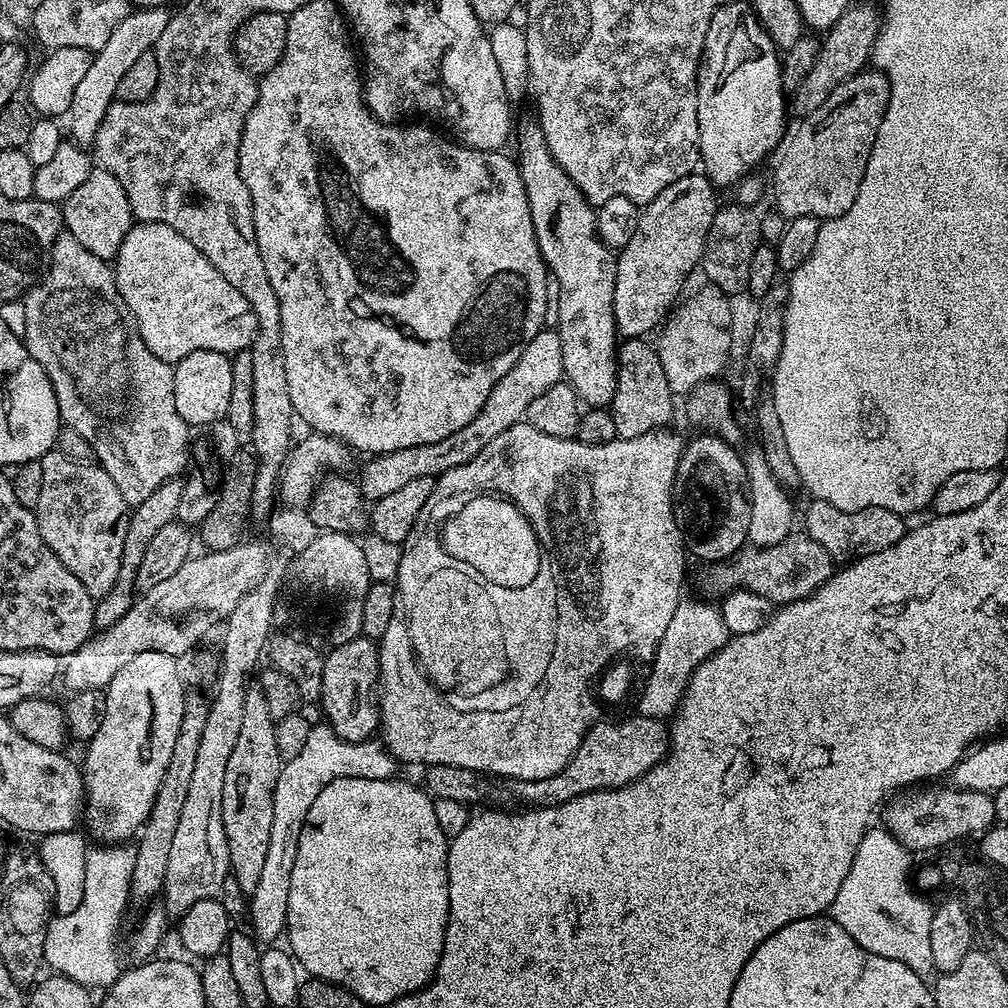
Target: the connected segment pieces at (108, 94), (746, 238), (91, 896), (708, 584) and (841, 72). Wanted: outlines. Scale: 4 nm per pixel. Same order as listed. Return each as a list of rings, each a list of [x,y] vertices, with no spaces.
[[[167,7],[136,8],[129,11],[128,16],[122,18],[122,22],[118,22],[118,26],[114,26],[114,34],[110,34],[106,46],[94,53],[90,70],[86,70],[82,82],[78,82],[74,98],[68,107],[66,128],[75,143],[88,146],[95,141],[98,128],[102,126],[102,118],[106,118],[106,110],[110,110],[110,106],[116,100],[118,82],[122,82],[126,70],[130,70],[130,66],[134,66],[134,62],[138,62],[142,54],[155,49],[158,38],[162,38],[162,33],[166,31],[166,26],[171,20],[172,12]]]
[[[731,202],[717,207],[714,222],[710,222],[708,237],[704,240],[704,259],[702,272],[708,275],[707,283],[726,294],[743,292],[748,287],[750,278],[750,261],[754,250],[762,243],[760,239],[760,216],[751,207],[739,202]]]
[[[96,846],[86,862],[86,894],[74,914],[56,914],[46,930],[44,962],[57,976],[65,976],[89,990],[107,989],[119,978],[122,965],[116,953],[116,931],[130,905],[136,853],[128,846]]]
[[[793,530],[784,541],[777,545],[766,545],[764,547],[745,546],[728,557],[727,560],[712,562],[707,565],[708,573],[704,576],[704,588],[712,596],[723,597],[725,594],[744,589],[748,592],[754,592],[768,599],[772,606],[798,602],[810,594],[817,592],[820,587],[828,581],[834,571],[834,561],[814,538],[810,538],[807,532],[803,530]]]
[[[856,2],[845,10],[842,18],[838,18],[838,22],[834,22],[832,28],[823,33],[818,58],[814,58],[814,66],[811,68],[810,74],[806,74],[806,78],[801,84],[795,85],[796,97],[793,100],[791,97],[790,100],[791,111],[795,115],[797,112],[797,117],[803,118],[814,114],[814,110],[818,110],[818,106],[822,106],[822,102],[826,102],[826,98],[830,98],[832,91],[838,86],[842,86],[842,82],[865,71],[866,65],[872,58],[874,42],[880,33],[881,19],[877,5],[875,8],[872,4]]]

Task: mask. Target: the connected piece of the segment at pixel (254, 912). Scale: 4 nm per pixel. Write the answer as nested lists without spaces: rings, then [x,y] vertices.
[[[327,726],[313,727],[310,738],[302,745],[302,751],[294,758],[283,761],[278,774],[278,786],[274,786],[274,819],[270,826],[270,846],[266,849],[266,863],[258,886],[250,894],[246,904],[246,920],[252,923],[250,932],[261,945],[268,946],[285,935],[286,902],[290,902],[290,878],[294,871],[294,858],[298,858],[298,838],[302,838],[302,826],[306,826],[306,814],[314,806],[314,798],[338,778],[370,778],[391,780],[397,775],[398,762],[379,739],[369,738],[358,742],[346,742],[333,734]]]

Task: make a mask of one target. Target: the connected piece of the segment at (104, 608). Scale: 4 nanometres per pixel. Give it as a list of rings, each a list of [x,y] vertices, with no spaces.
[[[183,479],[167,480],[162,486],[158,486],[158,490],[154,490],[154,494],[150,494],[150,498],[146,498],[146,502],[135,505],[131,509],[126,526],[126,542],[122,542],[122,566],[118,566],[118,578],[114,578],[114,586],[110,586],[107,594],[96,600],[94,622],[97,629],[103,630],[114,626],[114,622],[121,620],[126,614],[126,610],[130,610],[133,600],[138,595],[136,586],[138,566],[142,566],[142,557],[146,555],[146,550],[150,547],[154,534],[158,534],[158,530],[162,530],[162,526],[176,520],[178,498],[182,498],[183,489]]]

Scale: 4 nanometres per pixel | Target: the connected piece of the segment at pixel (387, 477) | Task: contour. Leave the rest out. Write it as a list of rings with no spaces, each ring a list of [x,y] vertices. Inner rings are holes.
[[[542,330],[522,350],[522,358],[514,362],[505,376],[497,382],[494,390],[490,390],[490,398],[478,410],[474,422],[462,426],[462,430],[454,430],[450,438],[442,438],[442,442],[430,442],[426,446],[410,446],[406,450],[394,450],[393,452],[381,452],[373,455],[372,460],[358,475],[360,494],[365,501],[375,502],[386,498],[386,494],[394,494],[406,482],[414,482],[414,478],[433,478],[443,472],[454,470],[454,466],[462,466],[482,450],[498,434],[510,430],[510,426],[521,423],[527,417],[530,410],[530,402],[539,398],[550,386],[561,383],[564,380],[564,367],[562,366],[562,342],[560,333],[555,330]]]

